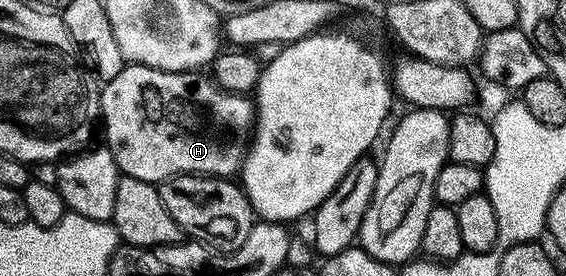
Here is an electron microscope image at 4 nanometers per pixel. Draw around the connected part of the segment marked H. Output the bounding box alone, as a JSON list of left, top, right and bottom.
[100,64,257,186]

